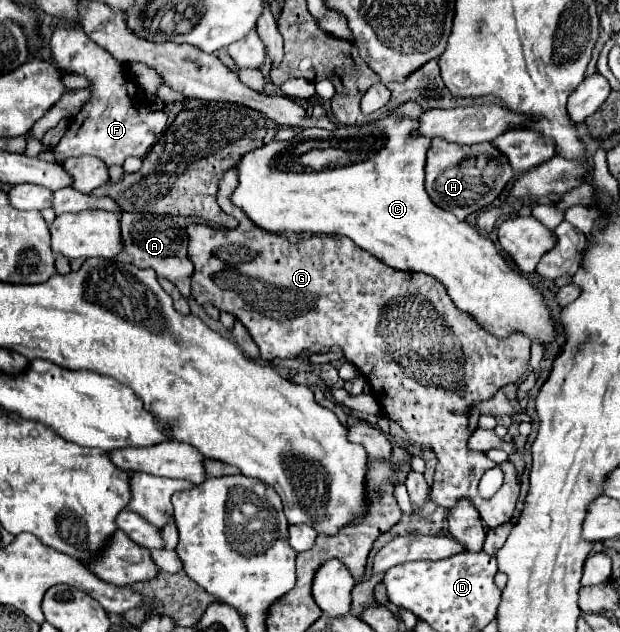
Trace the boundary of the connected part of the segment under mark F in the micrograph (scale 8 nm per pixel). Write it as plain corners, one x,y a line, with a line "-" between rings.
81,25
57,27
51,35
49,47
53,63
65,73
85,75
89,81
87,89
91,93
91,99
73,117
67,133
51,149
55,161
61,165
67,157
95,155
105,163
105,167
113,167
123,165
127,157
145,157
169,127
167,113
163,109
157,111
145,103
139,87
127,75
127,67
111,57
111,53
107,53
95,41
91,41

